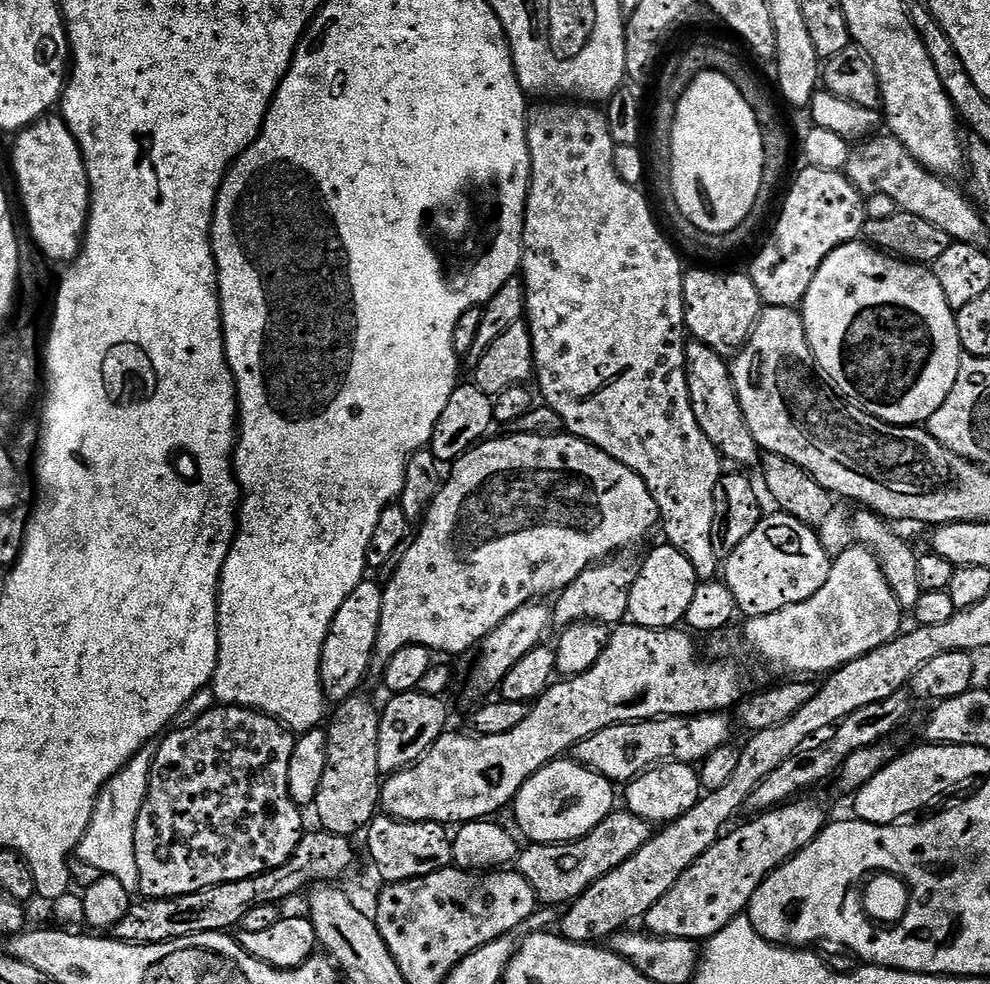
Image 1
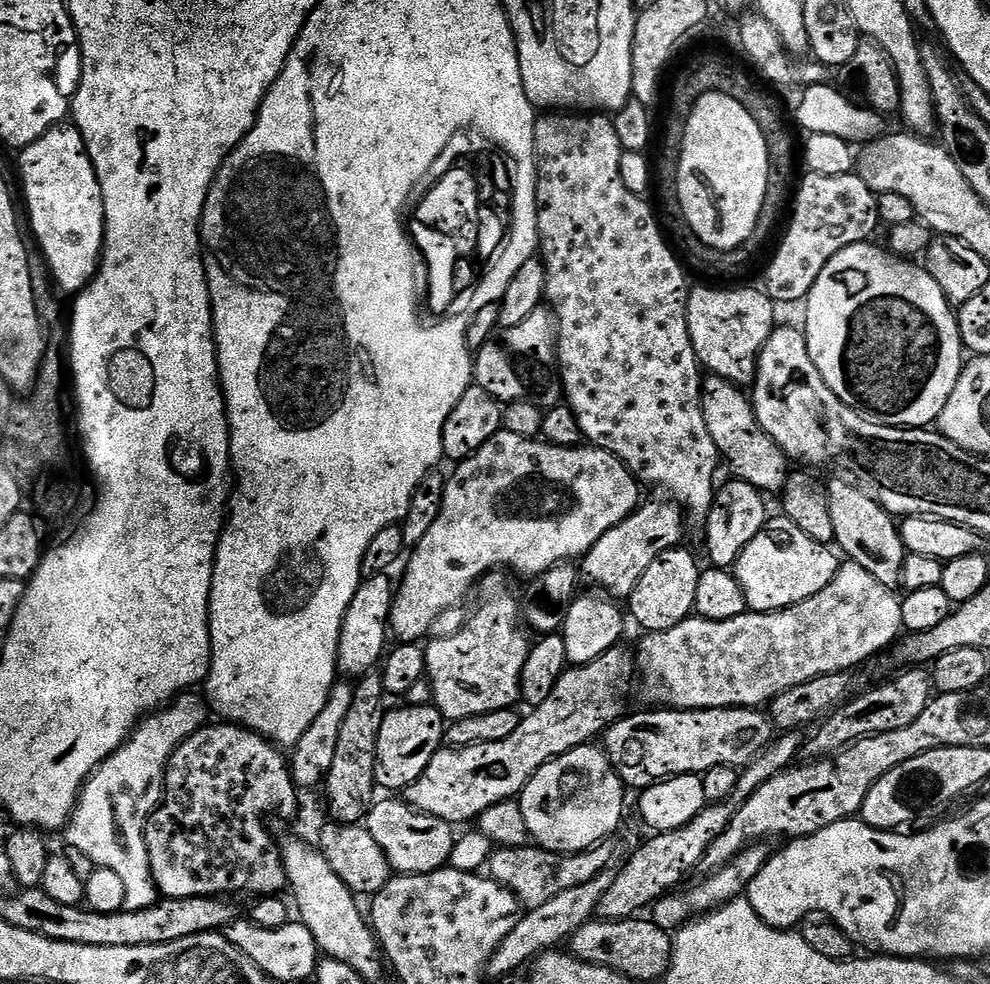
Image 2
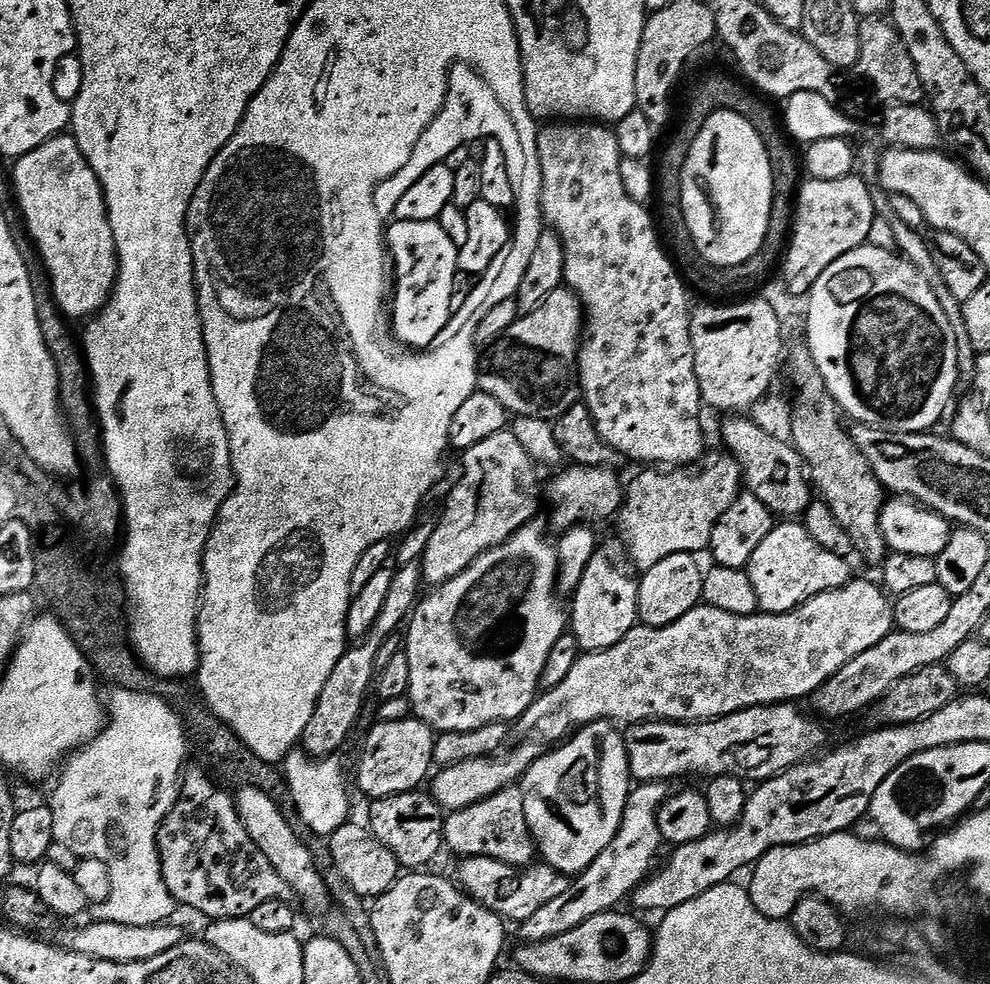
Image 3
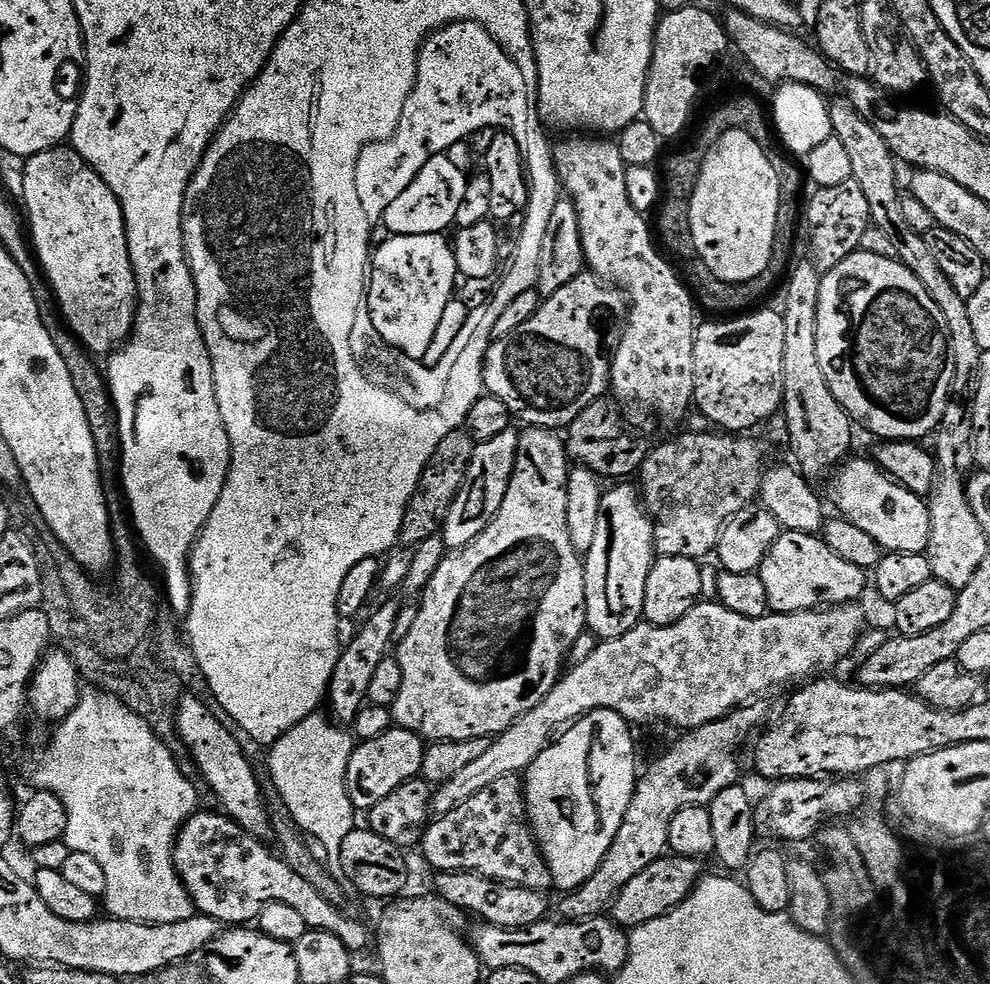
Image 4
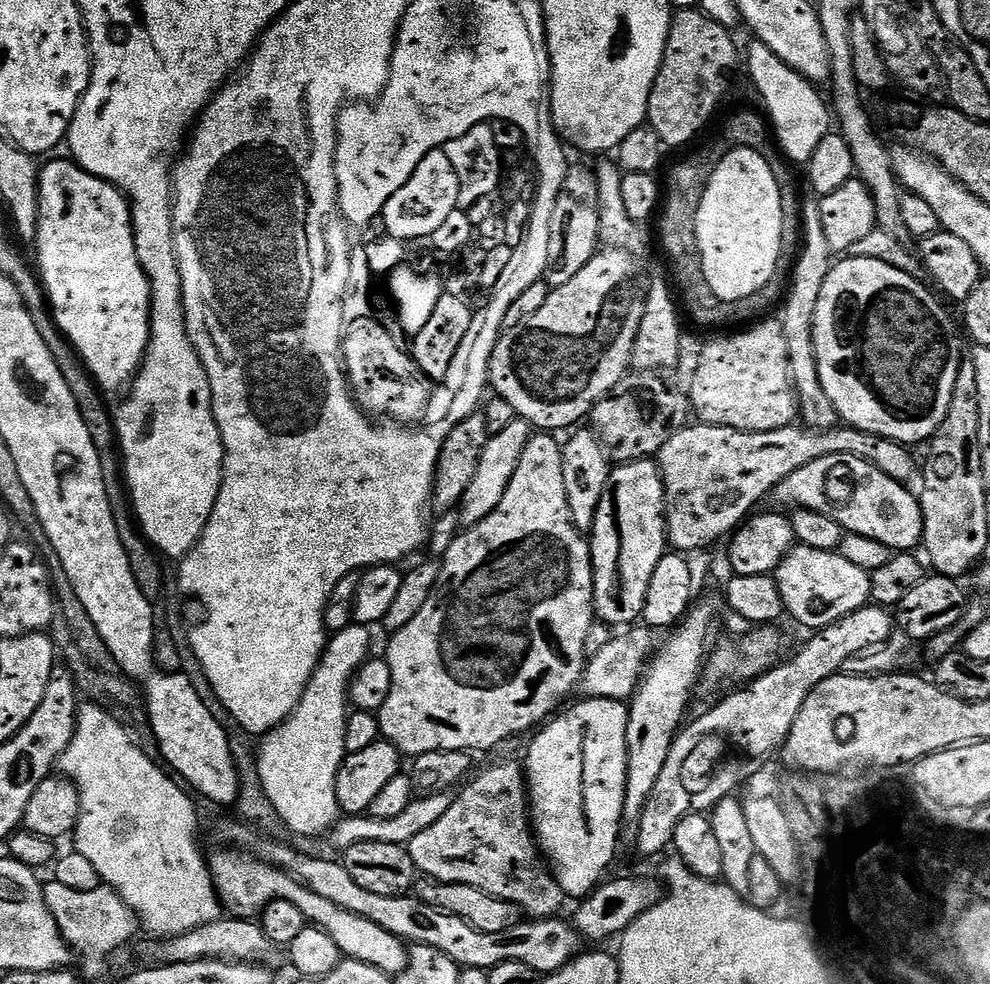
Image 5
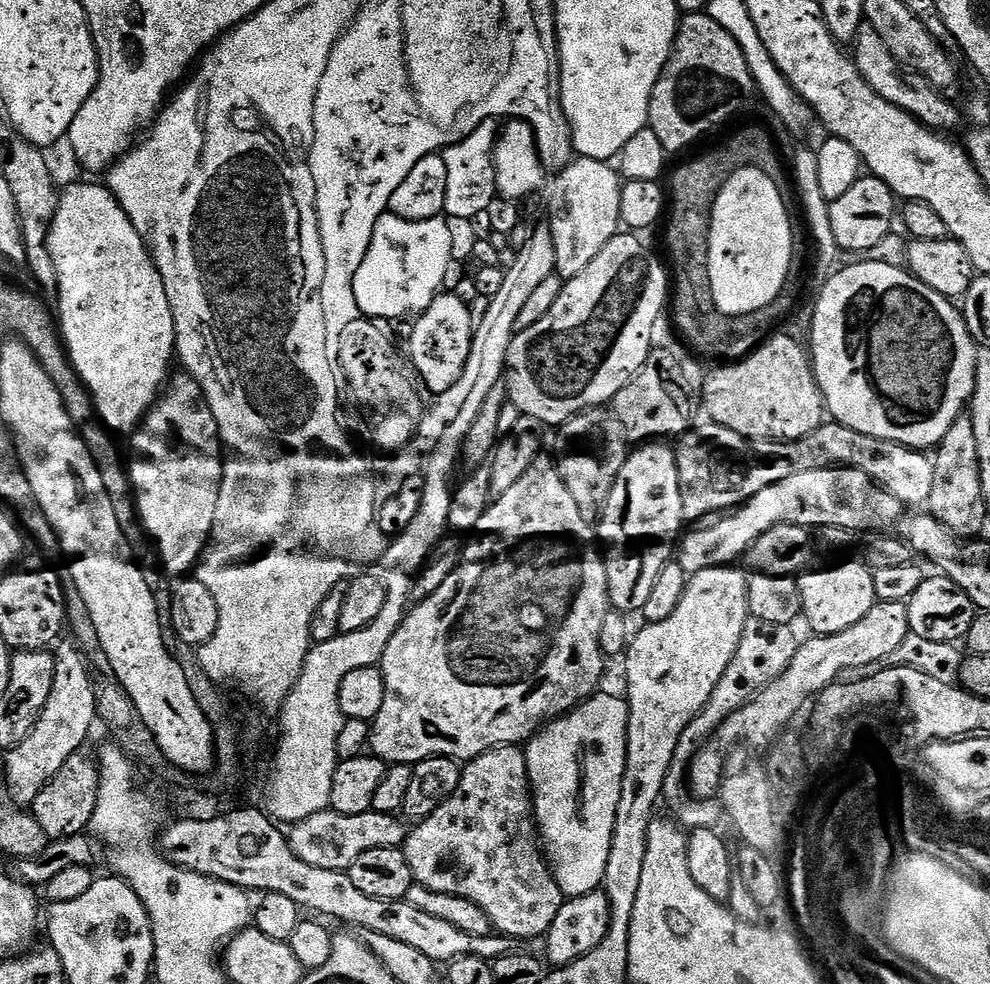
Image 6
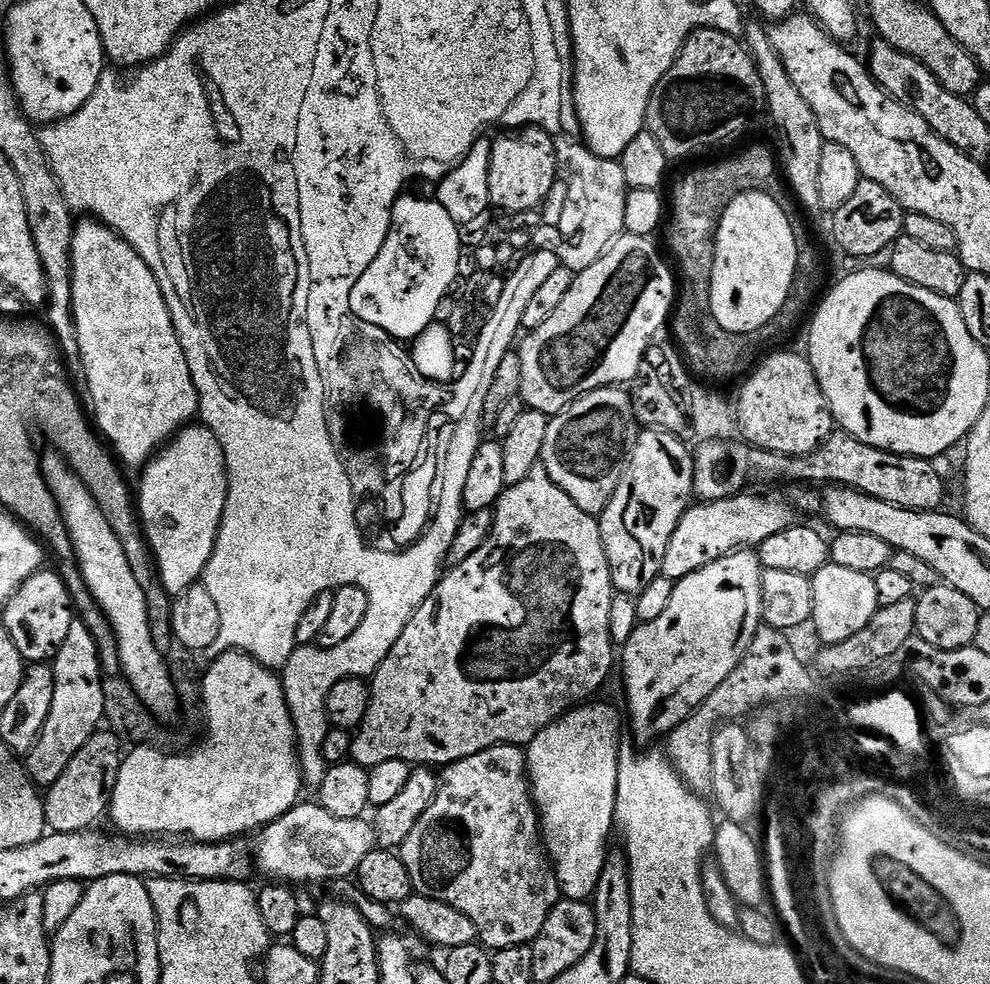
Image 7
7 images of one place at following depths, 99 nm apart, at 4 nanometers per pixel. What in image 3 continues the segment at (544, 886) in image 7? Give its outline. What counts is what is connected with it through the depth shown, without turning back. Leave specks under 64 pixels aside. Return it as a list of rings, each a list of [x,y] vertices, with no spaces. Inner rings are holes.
[[[509,786],[498,790],[490,798],[478,802],[474,806],[466,806],[462,810],[451,813],[444,822],[444,848],[452,851],[456,858],[465,856],[481,856],[494,858],[498,862],[506,862],[515,868],[526,868],[537,859],[538,849],[532,838],[532,831],[526,822],[526,802],[519,786]]]

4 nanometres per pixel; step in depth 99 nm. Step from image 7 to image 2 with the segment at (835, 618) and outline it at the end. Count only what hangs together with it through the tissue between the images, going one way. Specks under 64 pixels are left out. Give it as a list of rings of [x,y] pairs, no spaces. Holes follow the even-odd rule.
[[[780,514],[778,518],[769,519],[763,530],[754,534],[754,542],[742,550],[742,554],[736,559],[734,575],[746,594],[746,602],[753,612],[781,612],[783,608],[794,606],[822,590],[834,578],[834,574],[840,568],[841,557],[829,545],[814,542],[807,534],[802,534],[794,522]]]

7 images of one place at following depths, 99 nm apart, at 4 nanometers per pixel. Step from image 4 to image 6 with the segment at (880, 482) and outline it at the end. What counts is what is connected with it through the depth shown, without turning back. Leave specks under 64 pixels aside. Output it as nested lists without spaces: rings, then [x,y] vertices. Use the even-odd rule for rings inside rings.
[[[842,467],[805,470],[803,474],[790,474],[790,478],[774,482],[774,486],[766,486],[766,490],[758,490],[754,498],[739,508],[703,526],[693,527],[696,528],[693,532],[685,531],[674,560],[691,578],[702,570],[735,565],[744,557],[746,550],[754,546],[754,541],[762,538],[766,530],[774,530],[774,526],[802,526],[809,530],[838,526],[861,534],[872,532],[875,528],[891,529],[888,528],[891,524],[892,527],[899,525],[901,515],[902,505],[898,498],[866,478],[862,470]]]

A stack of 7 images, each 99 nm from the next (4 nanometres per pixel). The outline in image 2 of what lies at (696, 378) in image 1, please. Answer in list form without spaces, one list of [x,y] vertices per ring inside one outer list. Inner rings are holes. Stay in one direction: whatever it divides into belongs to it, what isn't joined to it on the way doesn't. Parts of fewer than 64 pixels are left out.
[[[708,374],[703,377],[700,385],[700,405],[706,422],[706,430],[710,430],[710,438],[714,438],[714,446],[718,450],[721,461],[725,465],[728,463],[728,468],[732,471],[729,473],[735,479],[746,482],[765,494],[779,493],[789,478],[790,461],[787,454],[778,446],[778,442],[774,442],[774,438],[770,438],[770,434],[766,434],[766,430],[762,430],[762,426],[752,409],[751,399],[745,393],[743,396],[740,392],[743,391],[737,385],[723,380],[721,376]]]

